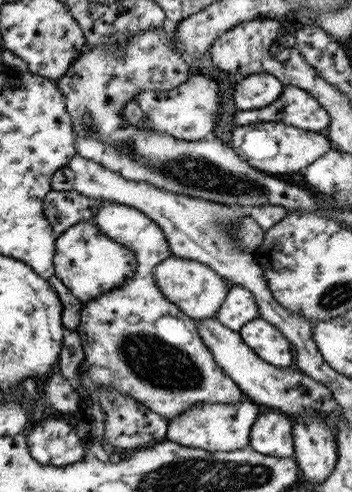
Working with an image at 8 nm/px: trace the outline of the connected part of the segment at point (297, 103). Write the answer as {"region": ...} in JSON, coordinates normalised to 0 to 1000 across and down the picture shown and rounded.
{"region":[[[798,171],[798,195],[776,211],[679,228],[668,248],[679,256],[719,248],[798,250],[884,270],[923,272],[935,234],[866,183],[827,171]]]}

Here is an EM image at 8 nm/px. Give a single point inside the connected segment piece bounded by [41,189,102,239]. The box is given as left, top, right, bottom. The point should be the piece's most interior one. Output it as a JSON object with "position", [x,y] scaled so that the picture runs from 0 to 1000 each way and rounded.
{"position":[176,425]}

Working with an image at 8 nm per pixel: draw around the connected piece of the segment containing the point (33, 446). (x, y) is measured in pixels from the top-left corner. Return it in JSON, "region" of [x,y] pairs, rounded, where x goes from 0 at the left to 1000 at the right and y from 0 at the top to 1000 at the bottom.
{"region":[[[168,843],[116,852],[71,882],[71,904],[82,925],[131,947],[210,943],[241,925],[233,892]]]}

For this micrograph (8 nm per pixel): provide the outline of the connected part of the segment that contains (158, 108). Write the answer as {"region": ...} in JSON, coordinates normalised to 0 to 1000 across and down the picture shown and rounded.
{"region":[[[554,150],[491,183],[395,187],[384,205],[403,226],[401,258],[435,260],[443,268],[463,268],[531,289],[571,285],[605,264],[616,248],[611,236],[622,220],[622,171],[605,157]]]}

